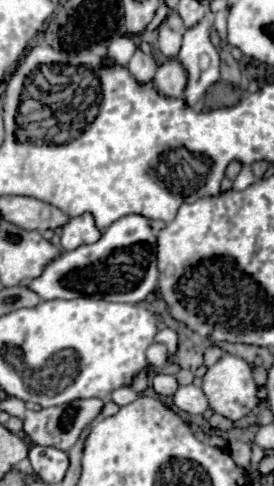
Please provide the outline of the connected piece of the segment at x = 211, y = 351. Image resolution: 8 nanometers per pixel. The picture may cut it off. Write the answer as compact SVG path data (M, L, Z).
M208 344L208 346L204 348L204 364L206 364L206 366L212 366L222 354L224 354L224 350L222 350L220 346L216 346L216 344Z

